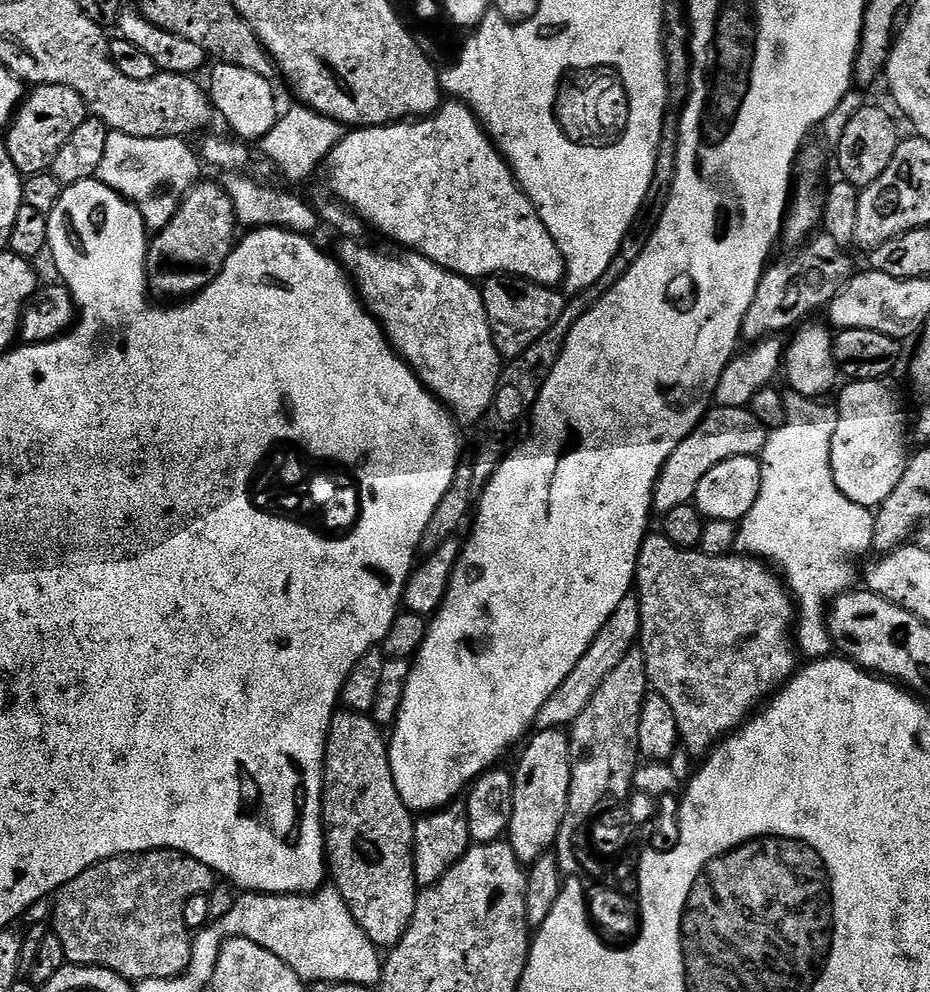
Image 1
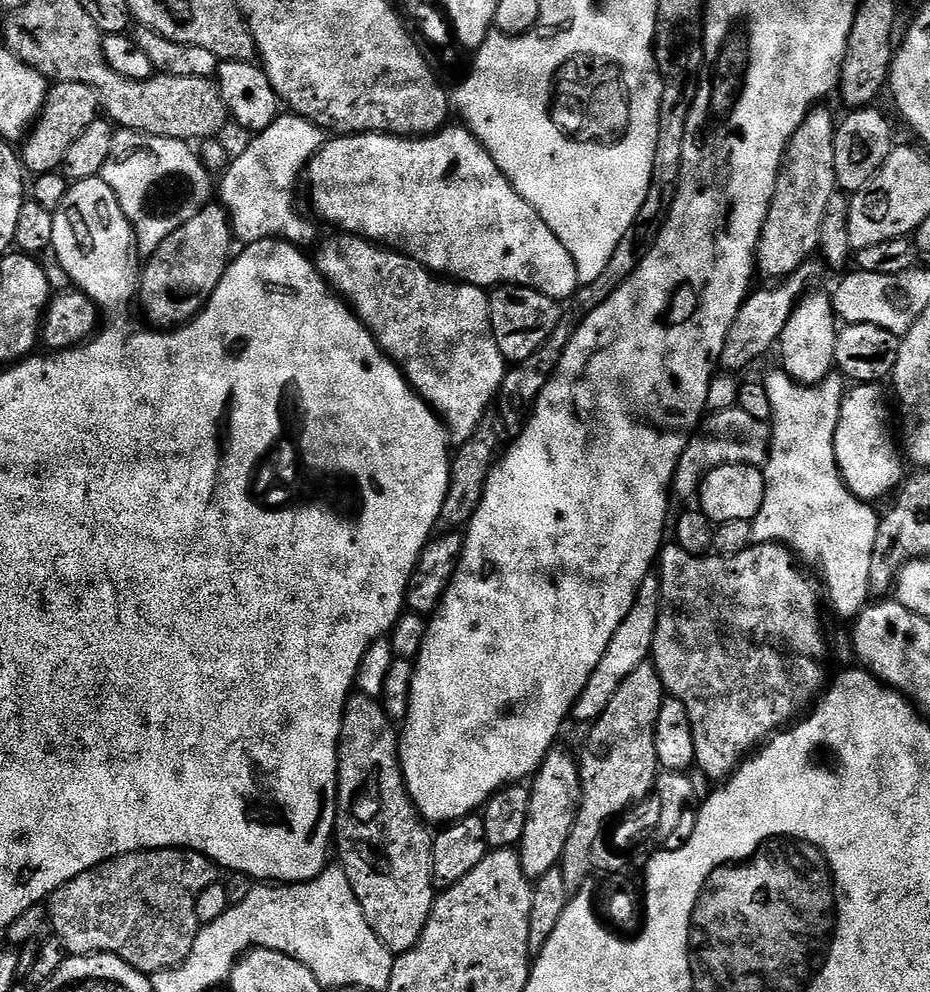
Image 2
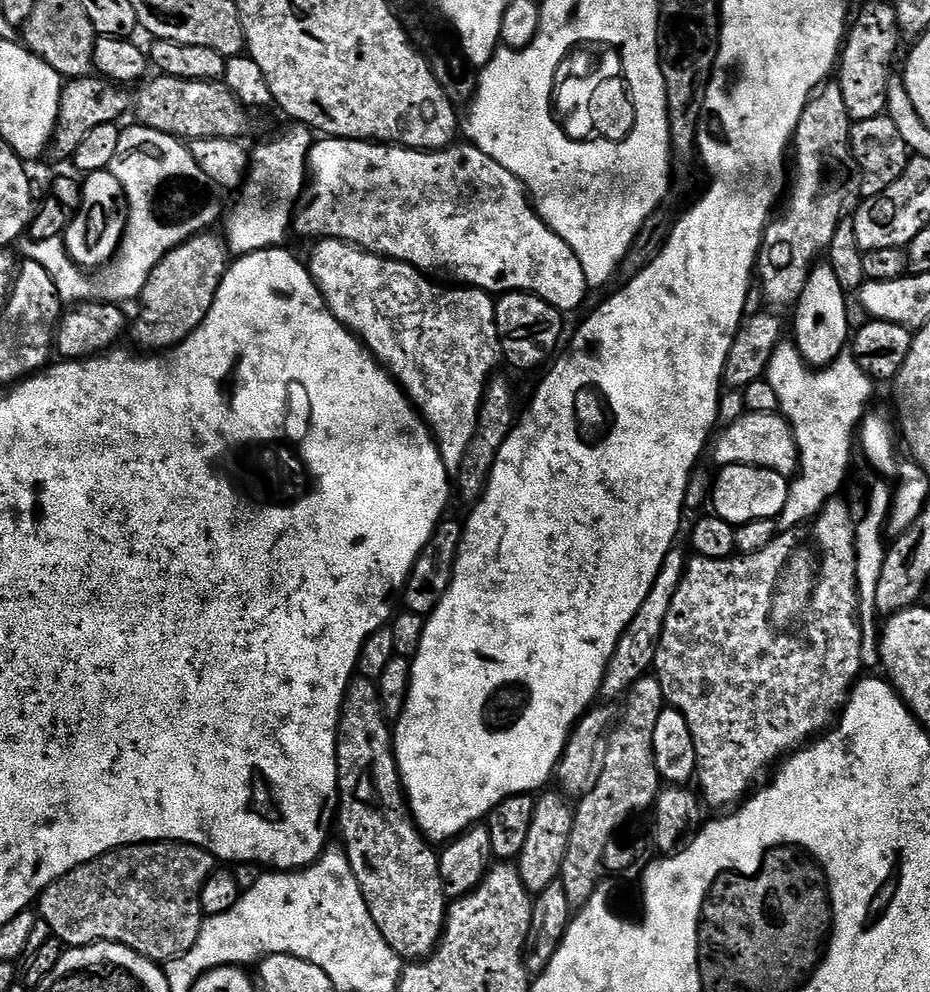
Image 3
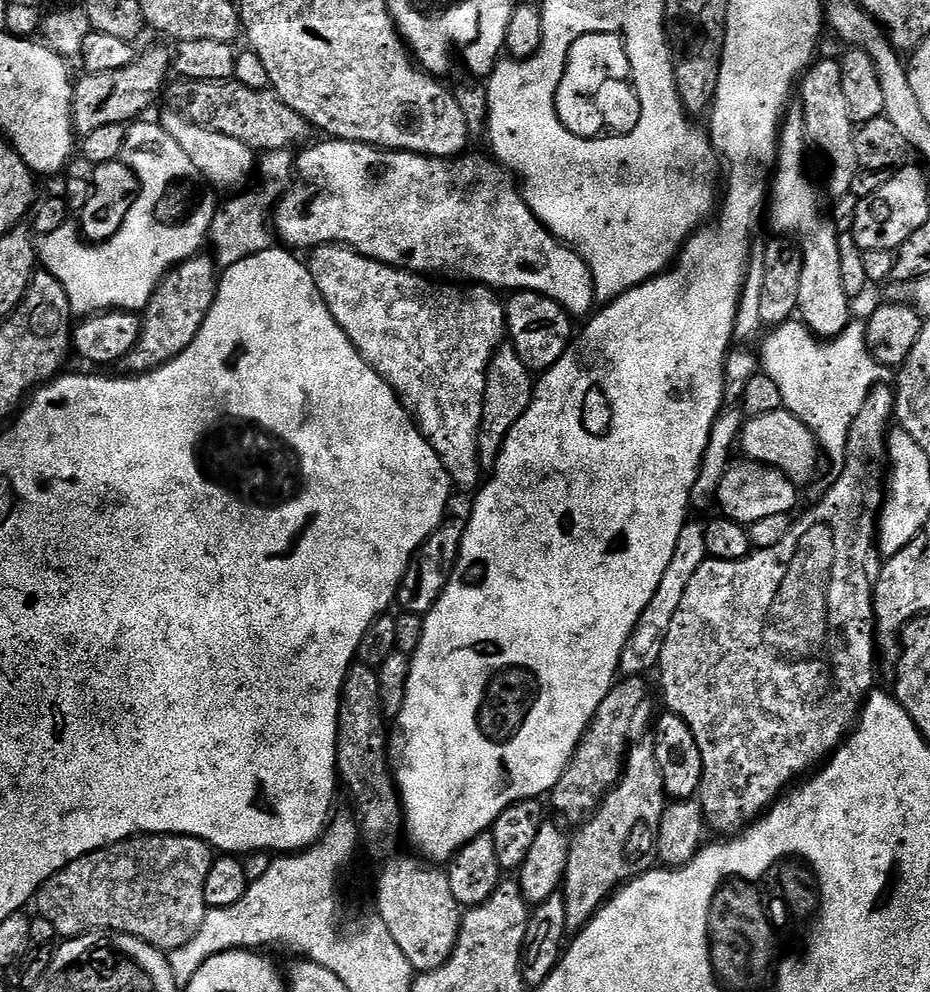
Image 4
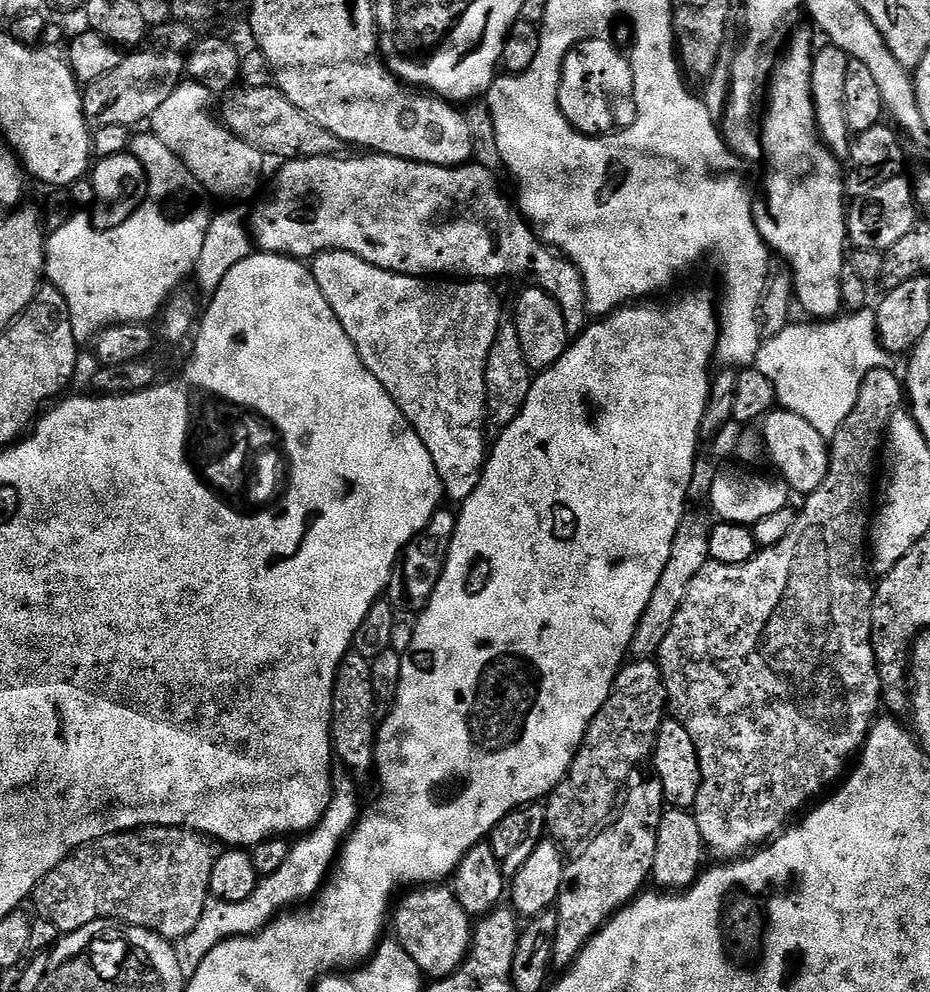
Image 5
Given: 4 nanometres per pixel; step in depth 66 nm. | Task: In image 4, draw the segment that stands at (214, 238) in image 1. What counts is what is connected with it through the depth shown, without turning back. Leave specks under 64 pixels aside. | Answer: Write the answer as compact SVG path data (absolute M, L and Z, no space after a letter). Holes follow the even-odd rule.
M204 255L191 256L165 274L164 281L154 290L150 302L142 309L140 337L134 350L130 350L130 354L114 365L119 375L144 376L158 370L182 354L182 350L186 350L186 346L198 338L198 330L202 330L202 322L206 322L206 314L210 314L210 306L214 306L218 287L218 265L211 255Z

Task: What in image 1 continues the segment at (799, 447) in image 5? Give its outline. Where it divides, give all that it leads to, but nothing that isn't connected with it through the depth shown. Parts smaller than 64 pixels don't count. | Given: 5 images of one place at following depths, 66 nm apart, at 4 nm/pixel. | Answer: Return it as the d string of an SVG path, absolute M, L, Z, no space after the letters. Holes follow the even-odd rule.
M709 407L707 414L700 419L700 425L680 443L674 454L670 454L666 466L661 470L656 483L656 497L652 500L653 509L666 514L678 506L693 503L698 482L702 482L702 478L706 478L706 474L710 474L718 462L743 456L759 457L768 441L768 434L769 429L758 422L748 408Z

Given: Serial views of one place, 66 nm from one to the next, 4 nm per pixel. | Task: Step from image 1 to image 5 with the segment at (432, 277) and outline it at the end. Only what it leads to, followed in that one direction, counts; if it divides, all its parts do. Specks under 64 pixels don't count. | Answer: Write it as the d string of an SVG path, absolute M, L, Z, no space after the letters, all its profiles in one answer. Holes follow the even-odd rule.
M320 252L317 256L311 257L310 267L312 277L318 282L326 302L330 302L338 322L342 322L342 330L346 330L350 342L354 342L362 362L368 367L370 374L374 374L374 378L378 378L378 382L382 382L382 386L390 394L390 398L394 398L398 410L402 410L404 417L412 421L414 430L418 434L418 438L422 438L426 450L430 450L430 458L434 458L434 466L440 475L441 484L444 485L444 496L447 499L456 500L455 502L462 502L466 498L470 498L474 481L479 477L486 459L486 444L484 448L483 432L484 424L486 425L484 367L486 366L486 358L490 354L490 346L494 342L494 334L498 334L498 326L502 315L500 304L496 301L496 292L492 289L495 287L483 280L470 280L467 278L461 279L461 284L447 284L447 279L444 278L403 276L397 272L382 270L378 266L374 266L349 252Z

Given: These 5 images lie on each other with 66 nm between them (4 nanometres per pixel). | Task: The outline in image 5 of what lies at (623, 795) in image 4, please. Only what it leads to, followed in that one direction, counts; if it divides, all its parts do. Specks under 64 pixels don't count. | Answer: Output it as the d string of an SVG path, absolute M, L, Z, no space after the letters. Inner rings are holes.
M649 778L641 784L635 784L627 789L628 797L626 792L614 819L604 826L609 828L601 827L577 851L581 852L573 860L571 857L565 863L562 886L554 905L558 928L552 947L553 969L571 968L578 954L591 942L592 937L625 904L632 903L640 895L647 885L644 883L649 883L654 866L656 828L664 816L666 805L660 780Z

